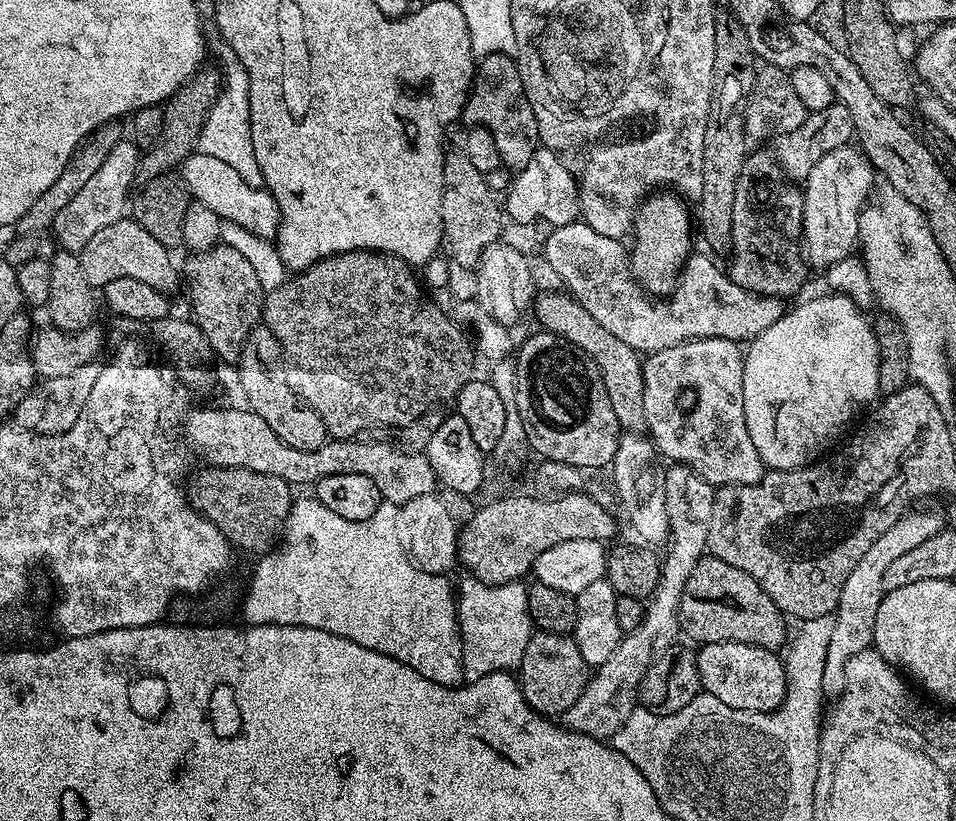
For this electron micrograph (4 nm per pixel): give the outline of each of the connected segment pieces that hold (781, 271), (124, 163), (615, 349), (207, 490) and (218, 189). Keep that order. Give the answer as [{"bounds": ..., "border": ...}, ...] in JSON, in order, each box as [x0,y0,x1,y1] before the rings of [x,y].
[{"bounds":[726,151,804,296],"border":[[[754,151],[748,154],[734,191],[732,265],[726,268],[732,281],[759,296],[794,295],[804,280],[800,273],[803,230],[803,191],[784,175],[775,155]]]},{"bounds":[54,139,142,250],"border":[[[121,139],[119,144],[106,154],[106,162],[95,165],[85,175],[84,184],[70,198],[70,206],[65,206],[58,213],[58,218],[54,225],[54,233],[61,240],[63,247],[68,250],[79,250],[98,234],[98,230],[103,230],[105,226],[111,226],[113,222],[125,219],[130,208],[130,197],[133,195],[134,187],[137,183],[136,171],[140,165],[142,152],[132,143],[131,139]]]},{"bounds":[534,291,645,430],"border":[[[567,291],[548,292],[545,296],[537,295],[534,300],[534,312],[541,329],[553,332],[566,338],[585,356],[590,357],[600,372],[602,382],[606,386],[606,394],[610,394],[610,406],[614,406],[614,414],[618,418],[621,429],[640,430],[645,427],[644,414],[638,401],[644,391],[644,366],[641,353],[626,346],[626,342],[614,338],[610,330],[598,326],[594,318]]]},{"bounds":[189,467,294,558],"border":[[[205,467],[196,483],[190,486],[189,499],[193,508],[206,517],[210,522],[217,524],[225,536],[234,541],[235,547],[249,552],[252,558],[259,558],[272,551],[274,545],[283,537],[284,523],[292,513],[294,488],[282,478],[270,477],[266,474],[255,473],[248,469]]]},{"bounds":[178,151,280,241],"border":[[[194,151],[189,154],[178,169],[178,174],[186,182],[189,197],[214,210],[221,220],[237,224],[248,232],[253,232],[260,240],[275,241],[276,232],[280,229],[280,211],[278,202],[268,193],[268,189],[255,188],[230,166],[230,162],[221,162],[210,154]]]}]

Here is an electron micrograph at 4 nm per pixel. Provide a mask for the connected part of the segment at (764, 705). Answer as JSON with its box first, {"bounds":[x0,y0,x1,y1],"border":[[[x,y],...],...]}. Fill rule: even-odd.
{"bounds":[696,640,786,714],"border":[[[719,640],[699,645],[696,665],[700,687],[707,695],[726,702],[734,710],[772,714],[783,705],[786,674],[783,659],[770,648],[759,648],[737,640]]]}

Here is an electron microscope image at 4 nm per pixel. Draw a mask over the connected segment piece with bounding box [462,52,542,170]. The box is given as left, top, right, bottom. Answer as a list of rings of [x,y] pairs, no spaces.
[[[495,52],[486,58],[477,80],[477,87],[468,93],[462,105],[462,120],[472,128],[484,128],[494,134],[494,144],[498,146],[500,163],[509,170],[527,168],[536,158],[536,150],[541,147],[540,124],[536,121],[537,109],[528,100],[528,92],[520,77],[520,68],[507,52]]]

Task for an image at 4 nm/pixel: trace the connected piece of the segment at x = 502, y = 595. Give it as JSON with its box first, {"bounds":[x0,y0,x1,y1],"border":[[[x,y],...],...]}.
{"bounds":[456,575,534,682],"border":[[[465,575],[465,580],[458,584],[456,599],[457,624],[460,627],[461,662],[463,679],[471,682],[486,674],[512,672],[519,669],[522,654],[526,654],[526,642],[530,642],[534,631],[534,621],[528,613],[528,588],[523,583],[487,584],[477,580],[475,575]]]}

